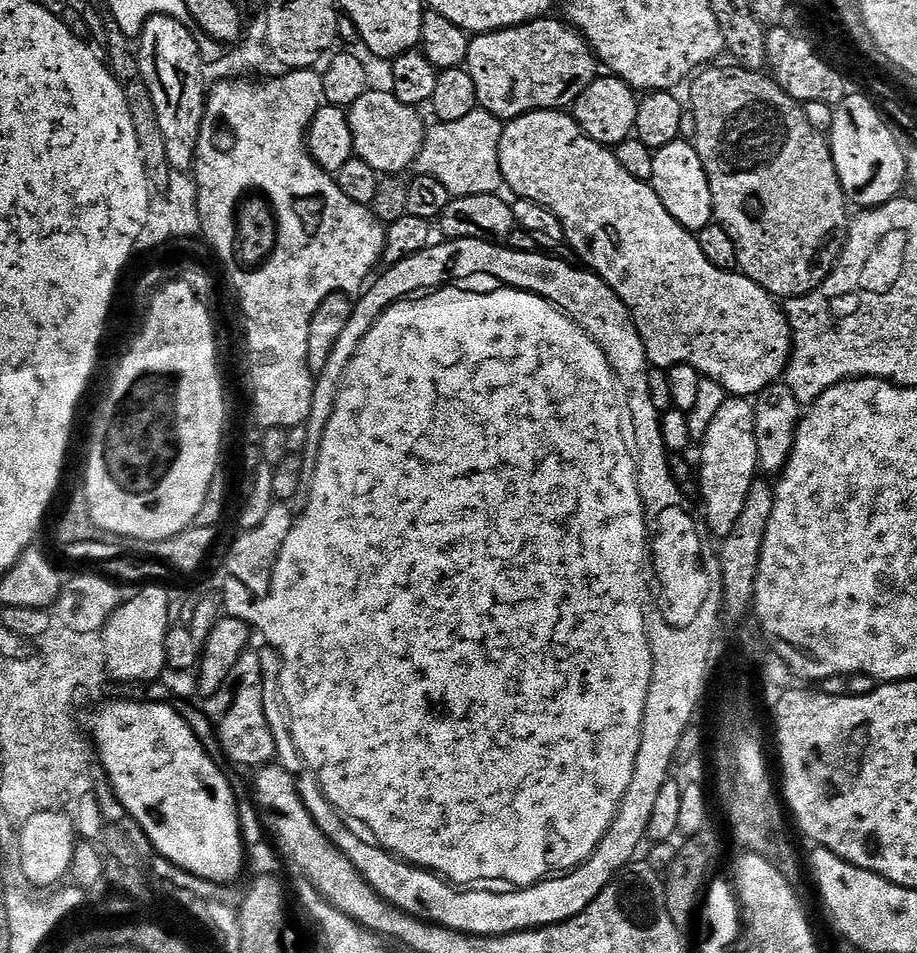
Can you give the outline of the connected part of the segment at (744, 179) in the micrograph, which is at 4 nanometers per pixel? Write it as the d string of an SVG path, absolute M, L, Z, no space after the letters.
M708 66L703 69L691 81L692 84L692 116L696 119L696 137L694 143L696 152L702 158L702 166L708 175L710 190L712 191L712 210L715 219L730 234L730 238L736 244L736 258L738 268L743 275L748 276L758 286L762 286L773 298L791 298L793 296L809 296L812 291L827 279L829 269L824 268L820 261L820 255L824 247L829 244L835 250L843 249L846 233L850 227L850 201L844 195L844 187L838 178L836 163L832 157L831 143L808 121L808 116L803 112L801 101L794 99L790 94L781 90L779 84L771 75L763 71L753 71L743 66L734 68L716 68L720 66Z

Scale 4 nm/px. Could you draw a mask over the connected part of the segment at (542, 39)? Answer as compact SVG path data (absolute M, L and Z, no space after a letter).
M552 19L471 37L466 67L474 78L475 97L483 111L507 122L527 112L564 110L575 105L582 90L598 79L598 59L591 45L575 28Z

